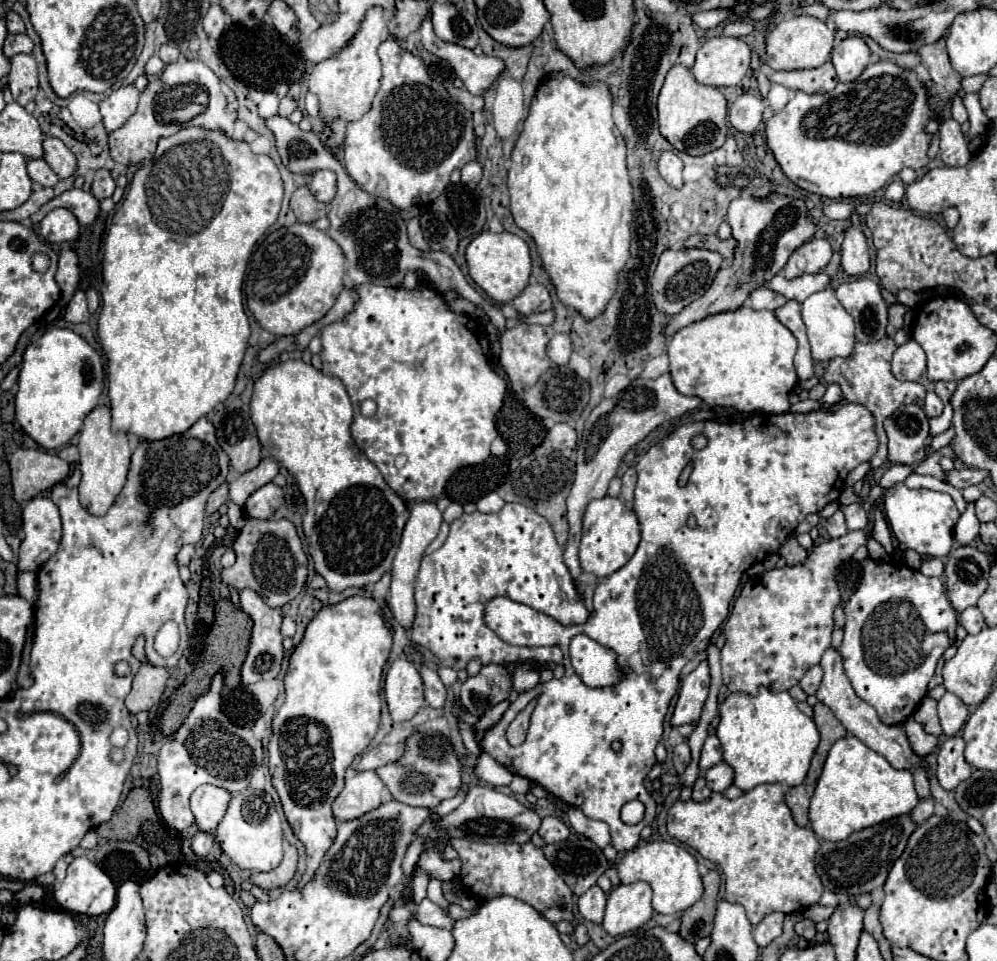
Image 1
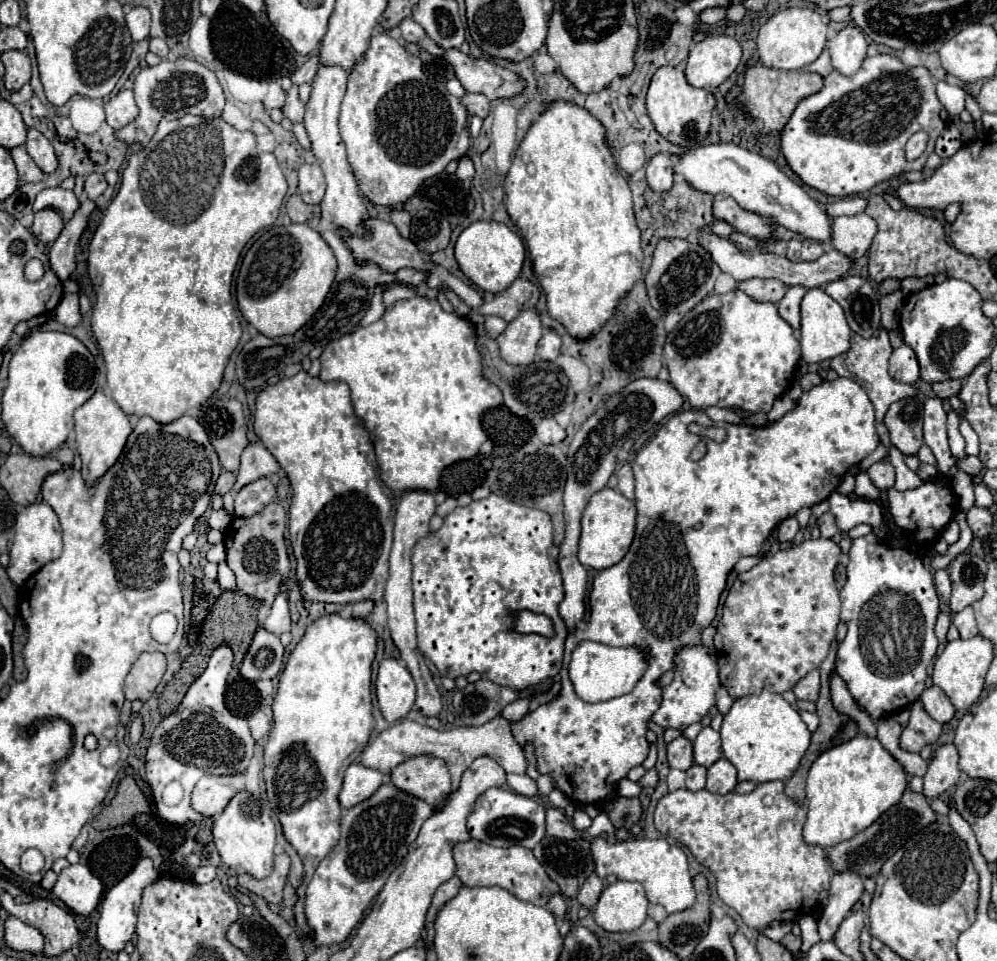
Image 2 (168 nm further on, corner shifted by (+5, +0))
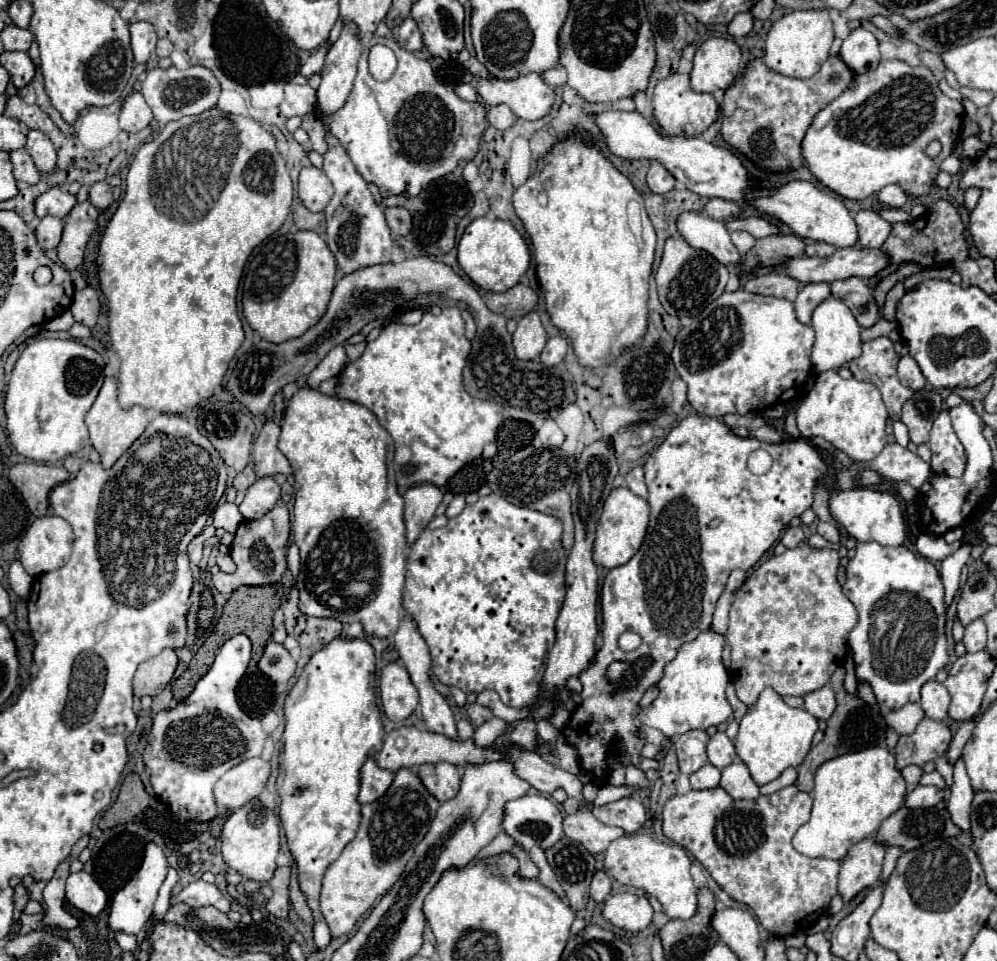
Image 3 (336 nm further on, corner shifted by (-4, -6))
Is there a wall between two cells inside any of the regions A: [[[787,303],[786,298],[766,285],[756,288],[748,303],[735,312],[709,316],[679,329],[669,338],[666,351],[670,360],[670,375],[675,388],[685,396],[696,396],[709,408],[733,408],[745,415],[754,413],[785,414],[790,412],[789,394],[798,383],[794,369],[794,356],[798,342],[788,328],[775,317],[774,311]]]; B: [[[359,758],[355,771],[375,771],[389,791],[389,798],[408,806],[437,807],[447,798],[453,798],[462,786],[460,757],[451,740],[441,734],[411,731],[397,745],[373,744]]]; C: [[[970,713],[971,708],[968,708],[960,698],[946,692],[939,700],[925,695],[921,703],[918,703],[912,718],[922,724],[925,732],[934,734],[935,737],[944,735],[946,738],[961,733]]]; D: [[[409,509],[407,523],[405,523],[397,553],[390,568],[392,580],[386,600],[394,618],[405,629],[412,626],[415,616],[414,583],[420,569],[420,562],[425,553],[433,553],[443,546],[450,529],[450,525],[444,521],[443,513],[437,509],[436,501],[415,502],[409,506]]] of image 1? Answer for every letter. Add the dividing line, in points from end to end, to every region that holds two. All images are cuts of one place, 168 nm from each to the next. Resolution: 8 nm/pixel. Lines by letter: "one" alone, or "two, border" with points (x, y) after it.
A: two, border (747, 304), (757, 310), (769, 309), (773, 312)
B: two, border (403, 740), (401, 755), (395, 761), (380, 765), (375, 770)
C: two, border (938, 700), (937, 714), (942, 734)
D: two, border (443, 520), (436, 536), (425, 549), (426, 552)

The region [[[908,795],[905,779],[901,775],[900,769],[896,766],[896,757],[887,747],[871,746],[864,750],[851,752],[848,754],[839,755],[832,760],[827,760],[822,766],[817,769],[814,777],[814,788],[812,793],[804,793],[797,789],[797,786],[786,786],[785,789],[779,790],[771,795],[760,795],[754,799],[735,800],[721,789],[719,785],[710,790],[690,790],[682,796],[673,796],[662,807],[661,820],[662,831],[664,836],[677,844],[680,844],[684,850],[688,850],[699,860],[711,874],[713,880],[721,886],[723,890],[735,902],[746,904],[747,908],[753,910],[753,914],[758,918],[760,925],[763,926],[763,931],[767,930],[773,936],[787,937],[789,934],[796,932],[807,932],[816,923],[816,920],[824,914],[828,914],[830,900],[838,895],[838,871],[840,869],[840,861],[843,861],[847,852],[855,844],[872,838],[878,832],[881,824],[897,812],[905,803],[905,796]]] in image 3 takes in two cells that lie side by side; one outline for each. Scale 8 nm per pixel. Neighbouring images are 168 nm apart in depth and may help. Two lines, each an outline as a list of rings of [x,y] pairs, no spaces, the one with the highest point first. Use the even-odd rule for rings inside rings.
[[[871,746],[827,760],[815,774],[811,816],[797,829],[793,846],[811,858],[843,861],[852,846],[876,835],[886,818],[904,805],[907,795],[896,757],[887,747]]]
[[[719,785],[710,790],[691,789],[682,796],[673,796],[663,805],[662,831],[666,838],[691,852],[735,902],[746,904],[753,910],[763,931],[767,930],[773,936],[787,937],[811,929],[819,917],[828,914],[830,900],[838,895],[840,861],[805,856],[795,850],[792,843],[797,829],[808,822],[812,807],[812,793],[801,792],[794,785],[748,800],[731,798]]]

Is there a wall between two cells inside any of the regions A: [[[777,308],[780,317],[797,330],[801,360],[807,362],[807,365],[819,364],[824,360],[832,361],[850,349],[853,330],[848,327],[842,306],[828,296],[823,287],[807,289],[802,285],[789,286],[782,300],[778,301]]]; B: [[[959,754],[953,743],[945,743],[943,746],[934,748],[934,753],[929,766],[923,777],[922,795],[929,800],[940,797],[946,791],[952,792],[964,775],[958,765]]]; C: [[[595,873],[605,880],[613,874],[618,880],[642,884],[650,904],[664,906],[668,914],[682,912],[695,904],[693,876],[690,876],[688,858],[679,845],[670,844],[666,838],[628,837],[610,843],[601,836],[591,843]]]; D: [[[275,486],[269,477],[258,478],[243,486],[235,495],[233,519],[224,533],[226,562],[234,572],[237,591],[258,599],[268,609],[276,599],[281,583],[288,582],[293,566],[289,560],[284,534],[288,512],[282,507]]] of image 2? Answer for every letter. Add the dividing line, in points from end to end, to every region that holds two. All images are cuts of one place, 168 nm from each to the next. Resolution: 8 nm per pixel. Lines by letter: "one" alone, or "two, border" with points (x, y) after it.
A: two, border (808, 289), (801, 298), (800, 326), (797, 331)
B: one
C: one
D: two, border (277, 500), (270, 501), (259, 511), (248, 517), (234, 516)

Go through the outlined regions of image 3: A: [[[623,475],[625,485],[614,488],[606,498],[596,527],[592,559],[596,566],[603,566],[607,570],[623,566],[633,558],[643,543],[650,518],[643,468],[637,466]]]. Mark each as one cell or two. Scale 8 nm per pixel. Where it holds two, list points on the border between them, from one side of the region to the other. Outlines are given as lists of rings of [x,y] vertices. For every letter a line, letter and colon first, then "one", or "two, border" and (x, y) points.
A: two, border (624, 485), (635, 493), (645, 499)

